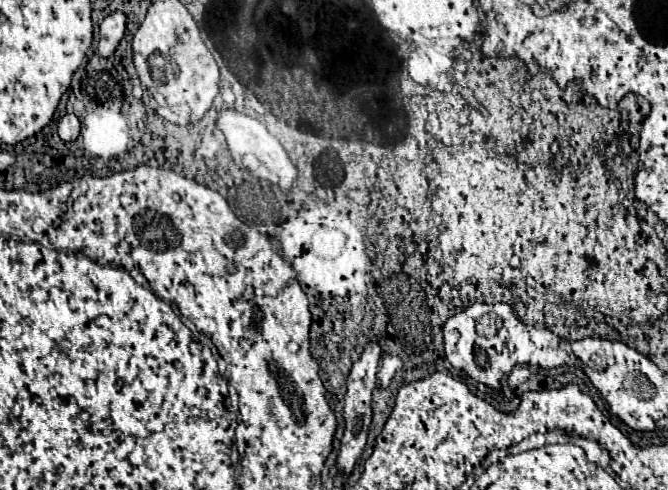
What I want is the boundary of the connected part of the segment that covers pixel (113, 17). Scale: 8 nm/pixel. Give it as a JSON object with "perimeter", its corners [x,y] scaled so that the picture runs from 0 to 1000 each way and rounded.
{"perimeter":[[[166,24],[160,37],[154,37],[154,45],[148,49],[148,69],[151,69],[151,82],[145,94],[145,110],[166,114],[187,69],[187,29]]]}

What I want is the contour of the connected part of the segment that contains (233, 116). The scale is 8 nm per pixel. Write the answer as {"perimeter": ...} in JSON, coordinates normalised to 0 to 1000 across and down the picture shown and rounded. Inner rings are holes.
{"perimeter":[[[337,220],[337,224],[328,229],[325,257],[331,261],[331,269],[340,282],[343,310],[346,310],[349,327],[361,343],[370,343],[379,359],[385,359],[391,367],[400,367],[406,376],[415,376],[424,388],[433,388],[442,376],[445,343],[433,327],[433,318],[430,318],[427,302],[421,298],[421,290],[412,278],[406,278],[403,265],[385,241],[376,241],[376,237],[364,233],[364,229],[355,229],[349,220]]]}

